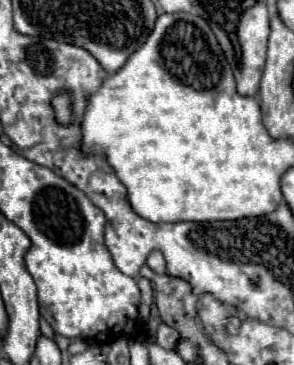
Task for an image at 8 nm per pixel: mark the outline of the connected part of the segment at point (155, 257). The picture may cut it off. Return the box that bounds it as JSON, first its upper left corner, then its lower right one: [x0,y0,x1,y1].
[146,250,166,274]

